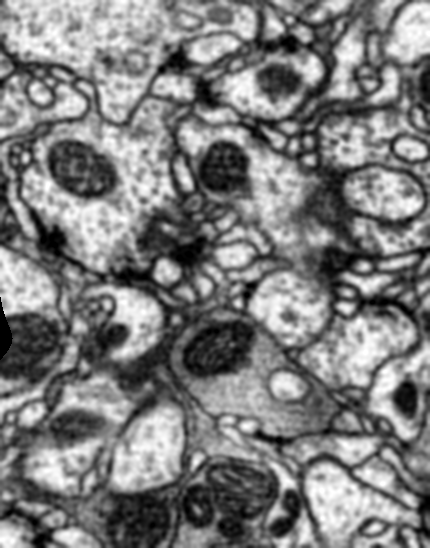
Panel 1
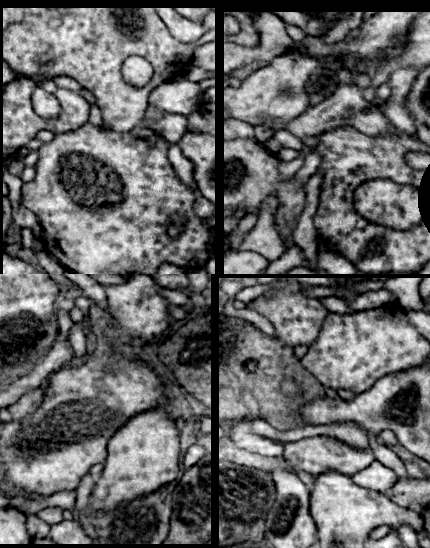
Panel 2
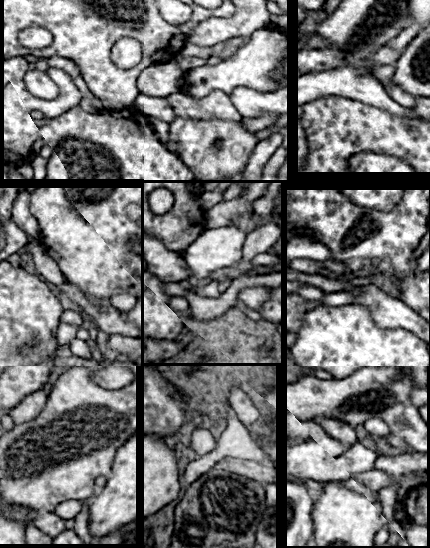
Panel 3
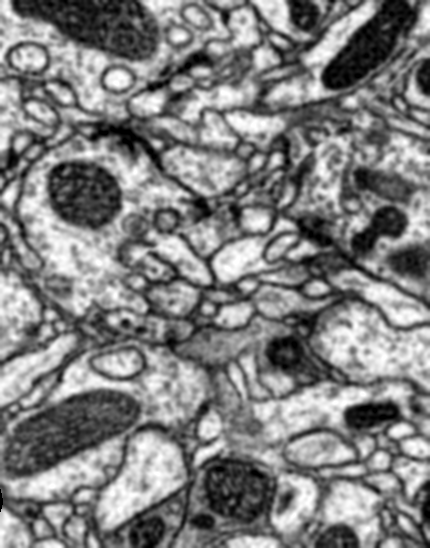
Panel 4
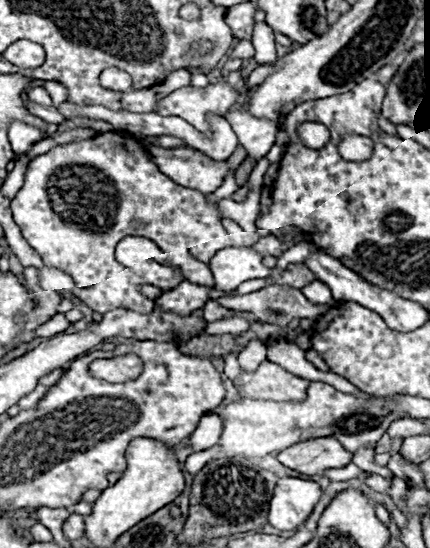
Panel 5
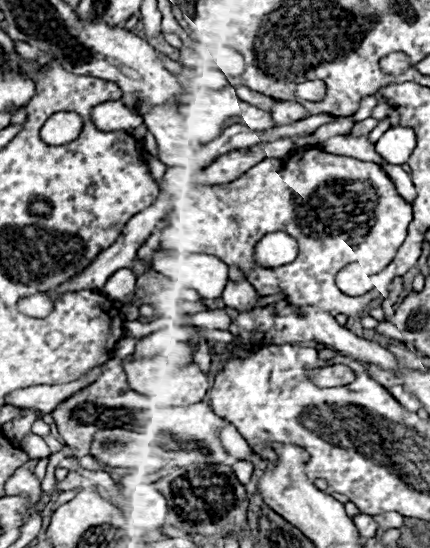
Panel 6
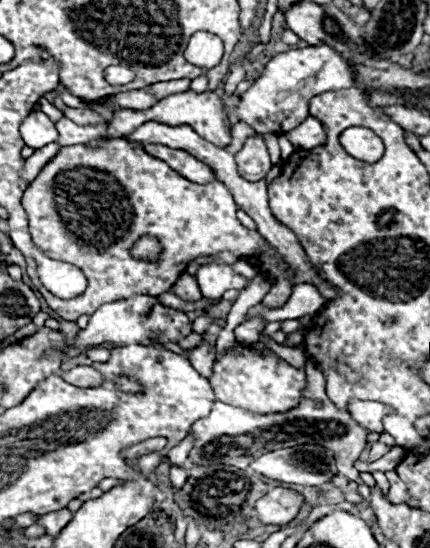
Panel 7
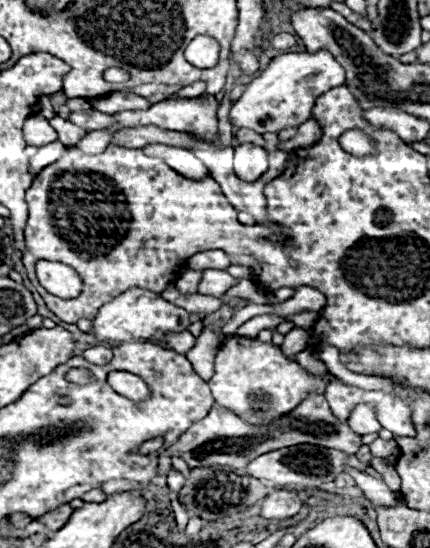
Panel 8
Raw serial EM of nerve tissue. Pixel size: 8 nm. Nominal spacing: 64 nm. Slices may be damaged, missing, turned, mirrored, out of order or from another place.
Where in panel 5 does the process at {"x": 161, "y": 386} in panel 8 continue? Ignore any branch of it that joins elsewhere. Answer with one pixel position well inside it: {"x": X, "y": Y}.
{"x": 44, "y": 458}

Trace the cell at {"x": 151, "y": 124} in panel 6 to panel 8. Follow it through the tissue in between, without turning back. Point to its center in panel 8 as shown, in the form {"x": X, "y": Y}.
{"x": 250, "y": 161}

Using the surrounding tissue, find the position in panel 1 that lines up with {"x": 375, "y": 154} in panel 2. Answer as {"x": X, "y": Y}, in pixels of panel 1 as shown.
{"x": 366, "y": 143}

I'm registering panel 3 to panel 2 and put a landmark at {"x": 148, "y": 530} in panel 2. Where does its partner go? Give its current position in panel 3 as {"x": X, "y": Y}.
{"x": 149, "y": 545}

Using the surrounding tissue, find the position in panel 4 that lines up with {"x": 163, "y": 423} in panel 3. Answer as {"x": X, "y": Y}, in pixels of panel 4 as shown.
{"x": 176, "y": 405}

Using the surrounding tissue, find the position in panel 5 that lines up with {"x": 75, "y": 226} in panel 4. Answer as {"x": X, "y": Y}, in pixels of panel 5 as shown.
{"x": 74, "y": 223}

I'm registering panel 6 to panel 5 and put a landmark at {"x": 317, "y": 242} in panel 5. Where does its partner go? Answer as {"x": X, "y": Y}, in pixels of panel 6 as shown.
{"x": 119, "y": 232}

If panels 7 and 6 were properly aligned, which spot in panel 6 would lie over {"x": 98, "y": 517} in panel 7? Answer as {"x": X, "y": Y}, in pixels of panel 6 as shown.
{"x": 325, "y": 517}

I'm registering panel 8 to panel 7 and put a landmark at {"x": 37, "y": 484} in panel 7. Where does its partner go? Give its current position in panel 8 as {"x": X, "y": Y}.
{"x": 37, "y": 484}

